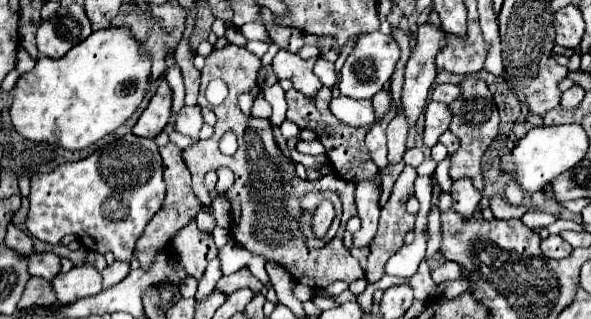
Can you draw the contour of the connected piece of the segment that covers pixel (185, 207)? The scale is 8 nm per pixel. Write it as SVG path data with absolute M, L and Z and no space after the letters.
M169 144L169 146L161 148L159 152L161 152L161 156L163 156L163 176L165 176L165 184L167 184L167 198L165 198L161 210L153 216L153 220L151 220L149 226L145 228L143 236L137 240L135 256L137 256L137 260L139 260L143 266L149 264L149 262L155 258L157 248L167 246L169 240L171 240L171 236L173 236L181 226L185 226L185 224L197 214L197 210L201 208L199 200L195 198L195 194L193 194L193 190L191 190L191 174L189 174L189 170L187 170L187 166L185 166L185 162L183 162L183 158L181 158L181 150L179 150L177 146L173 146L173 144Z

